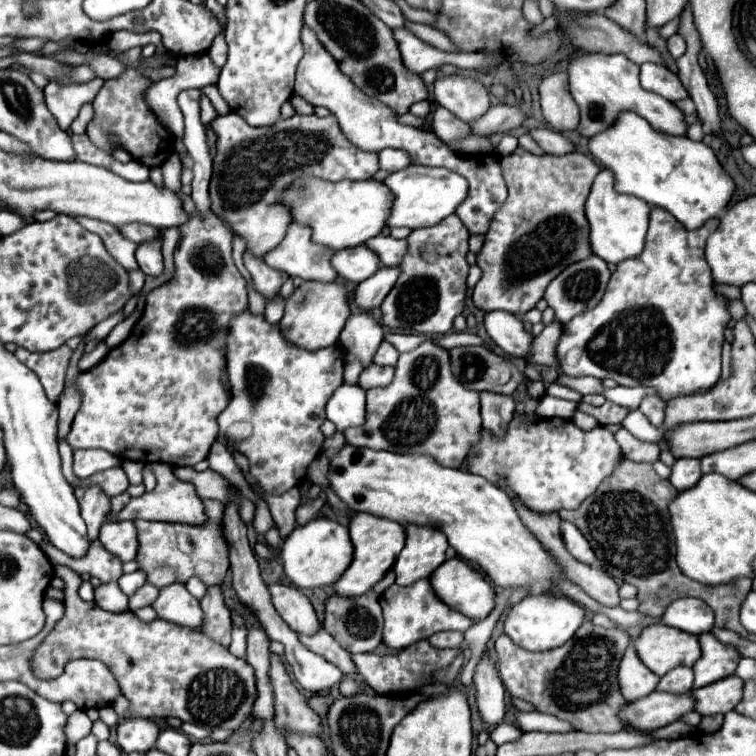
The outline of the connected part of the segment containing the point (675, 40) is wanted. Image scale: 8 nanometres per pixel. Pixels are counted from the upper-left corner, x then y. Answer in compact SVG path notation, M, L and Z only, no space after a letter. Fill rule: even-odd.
M681 34L671 36L671 38L667 40L667 50L669 50L671 56L677 60L677 58L683 56L683 52L685 52L685 38L683 38Z

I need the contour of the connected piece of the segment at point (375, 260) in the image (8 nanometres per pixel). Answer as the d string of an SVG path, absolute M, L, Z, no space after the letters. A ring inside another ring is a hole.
M365 244L335 252L333 264L339 278L345 282L363 282L381 268L379 256Z

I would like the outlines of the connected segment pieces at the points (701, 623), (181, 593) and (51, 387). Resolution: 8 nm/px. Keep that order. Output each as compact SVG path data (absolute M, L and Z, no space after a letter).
M679 598L667 606L661 622L689 634L703 634L713 628L713 610L699 598Z
M181 582L163 586L151 608L157 612L157 618L163 618L167 622L187 628L203 626L203 610L199 606L199 600L193 598Z
M67 344L51 352L29 352L25 348L17 348L15 352L15 356L37 374L51 402L57 402L57 398L65 388L65 372L67 372L71 354L73 350Z

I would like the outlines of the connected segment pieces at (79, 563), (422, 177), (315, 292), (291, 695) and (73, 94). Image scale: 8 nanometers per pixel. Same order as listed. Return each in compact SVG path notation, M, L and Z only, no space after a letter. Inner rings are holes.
M47 540L41 542L41 548L45 550L45 554L49 556L49 560L53 560L55 564L63 564L63 566L69 566L71 570L75 570L77 574L91 574L91 576L99 576L101 582L117 582L121 578L121 562L119 558L111 556L107 550L101 548L101 542L93 542L89 552L75 560L63 552L59 552L59 548L51 546Z
M409 166L405 170L393 172L385 184L395 194L393 206L391 206L391 218L387 222L389 228L393 226L407 226L411 230L435 226L443 218L455 214L457 206L467 198L467 180L459 176L457 172L451 172L447 168L427 168L427 166Z
M303 282L295 292L285 300L285 316L281 318L279 326L283 336L297 346L307 350L319 350L333 346L339 340L339 334L349 318L349 298L347 286L343 282Z
M271 654L271 684L275 686L275 726L283 734L285 728L303 734L321 734L321 718L309 708L275 654Z
M95 78L87 84L57 84L49 82L45 86L45 102L55 120L59 122L61 130L69 132L71 122L77 118L83 104L93 102L95 94L103 86L101 78Z

